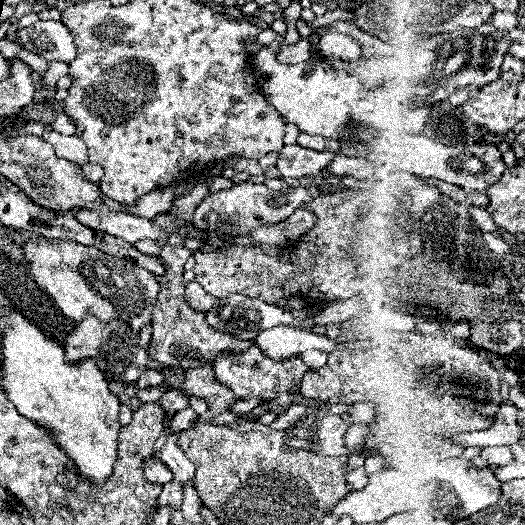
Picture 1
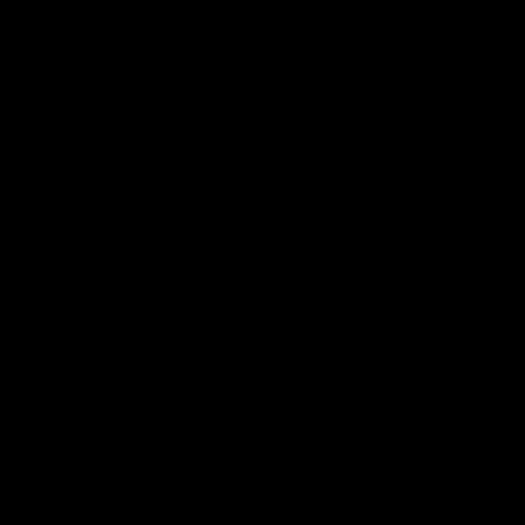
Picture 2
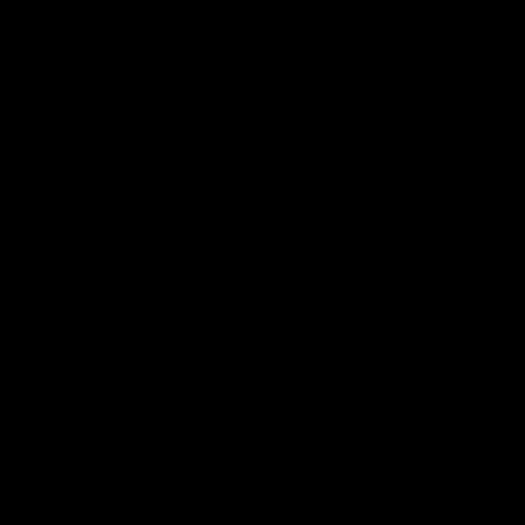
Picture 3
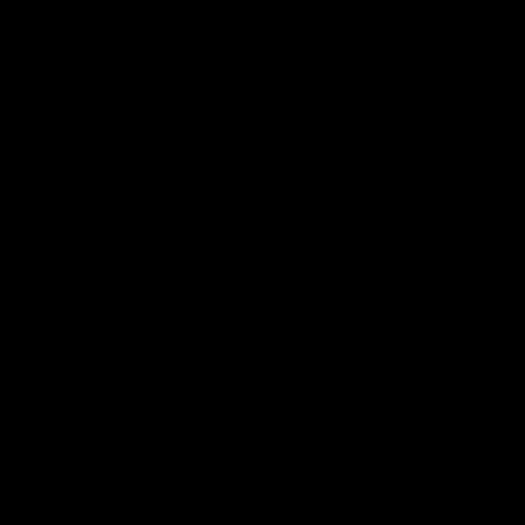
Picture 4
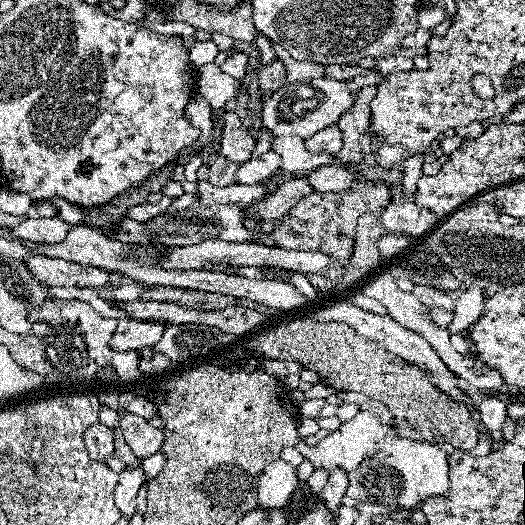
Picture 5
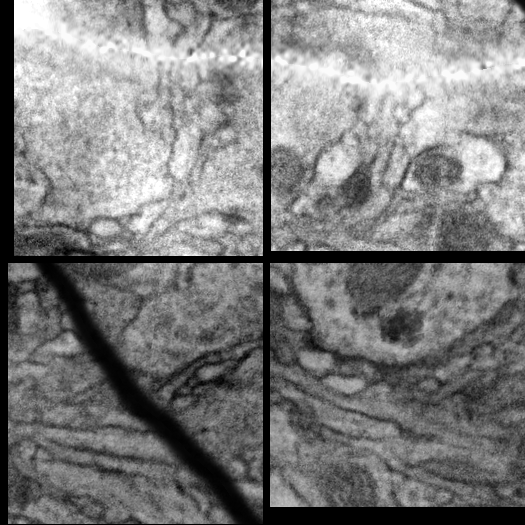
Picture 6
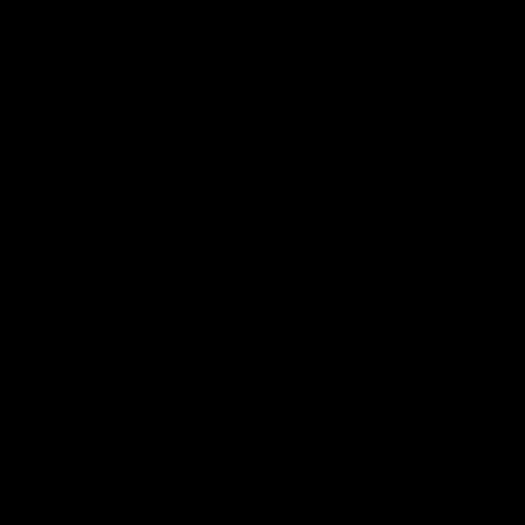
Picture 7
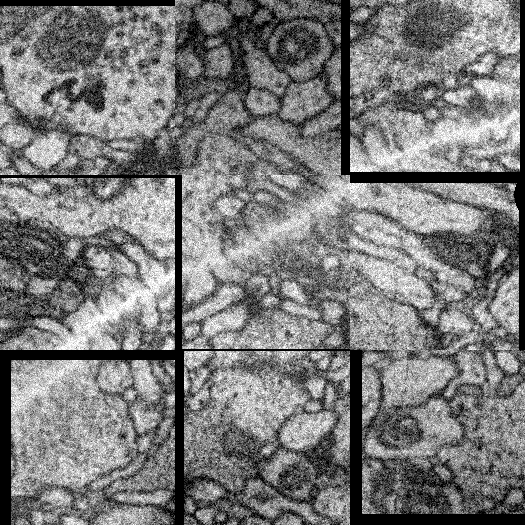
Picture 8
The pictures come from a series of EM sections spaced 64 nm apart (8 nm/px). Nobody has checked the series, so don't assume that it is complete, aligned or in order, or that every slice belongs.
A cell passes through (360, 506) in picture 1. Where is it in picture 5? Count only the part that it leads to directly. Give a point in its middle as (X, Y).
(344, 450)

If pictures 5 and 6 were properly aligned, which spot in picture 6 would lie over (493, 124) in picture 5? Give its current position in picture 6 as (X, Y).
(256, 349)

